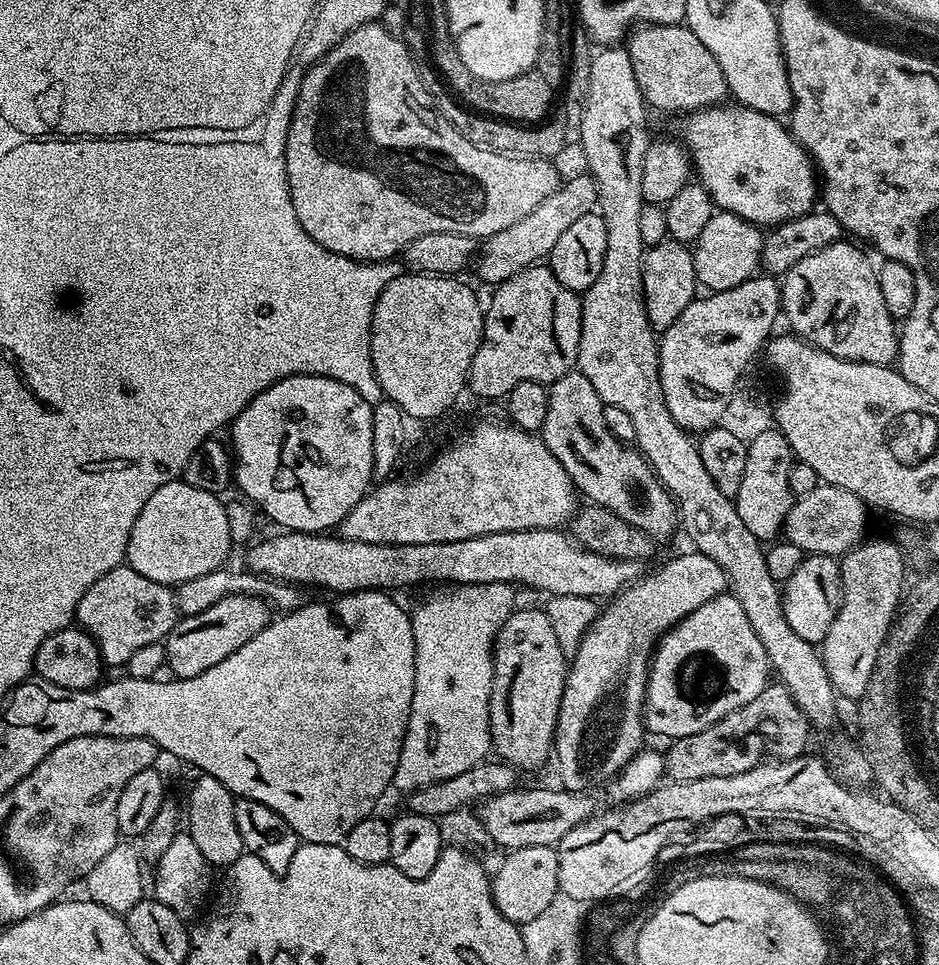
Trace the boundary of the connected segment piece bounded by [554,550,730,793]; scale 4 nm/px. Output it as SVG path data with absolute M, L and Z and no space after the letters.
M687 550L681 556L662 565L657 572L641 575L623 592L616 593L603 605L599 616L581 639L577 653L568 666L568 677L562 690L562 702L558 710L556 738L554 741L554 764L560 771L559 783L570 792L591 793L592 788L607 785L641 751L640 744L646 737L644 709L648 695L648 674L654 659L654 649L663 636L680 620L698 610L716 596L729 591L728 575L706 554Z

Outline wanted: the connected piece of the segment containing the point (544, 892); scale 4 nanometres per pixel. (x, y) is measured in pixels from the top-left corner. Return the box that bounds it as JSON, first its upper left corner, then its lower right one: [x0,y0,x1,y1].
[491,846,560,926]

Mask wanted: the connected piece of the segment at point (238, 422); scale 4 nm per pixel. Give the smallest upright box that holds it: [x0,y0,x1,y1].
[230,376,372,533]

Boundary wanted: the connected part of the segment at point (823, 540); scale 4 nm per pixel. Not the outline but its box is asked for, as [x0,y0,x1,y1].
[782,482,870,558]

